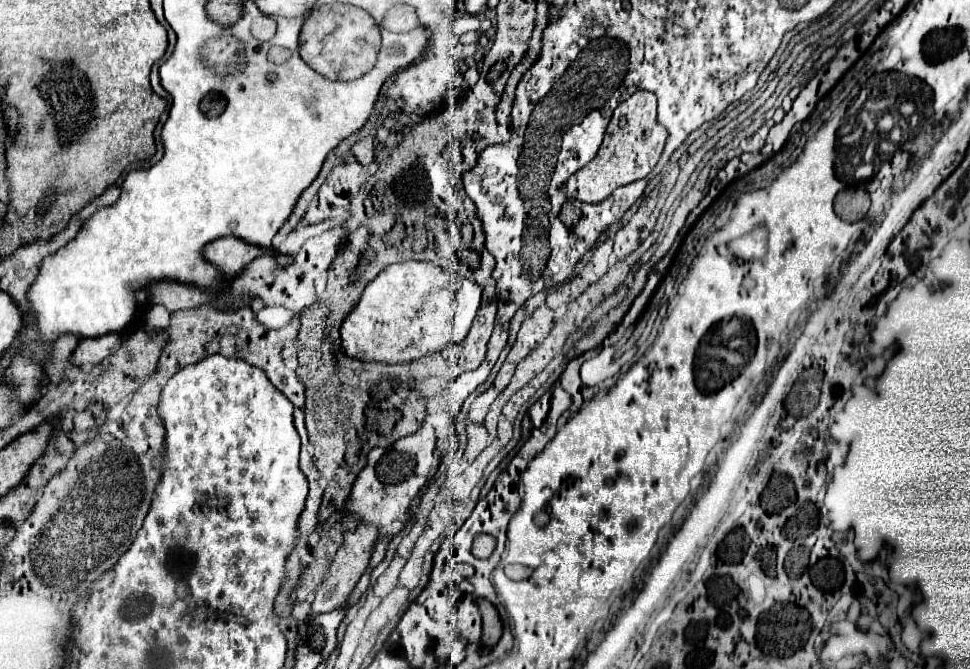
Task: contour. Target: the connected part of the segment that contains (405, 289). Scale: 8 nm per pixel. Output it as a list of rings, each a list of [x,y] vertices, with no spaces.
[[[408,260],[408,262],[390,264],[366,286],[366,290],[360,296],[360,302],[344,320],[340,328],[342,350],[350,358],[360,358],[364,362],[376,360],[376,362],[388,362],[388,364],[402,364],[402,362],[418,360],[430,352],[442,350],[444,346],[452,342],[460,342],[468,334],[480,306],[480,296],[482,296],[482,286],[462,276],[452,276],[444,268],[432,262]]]

